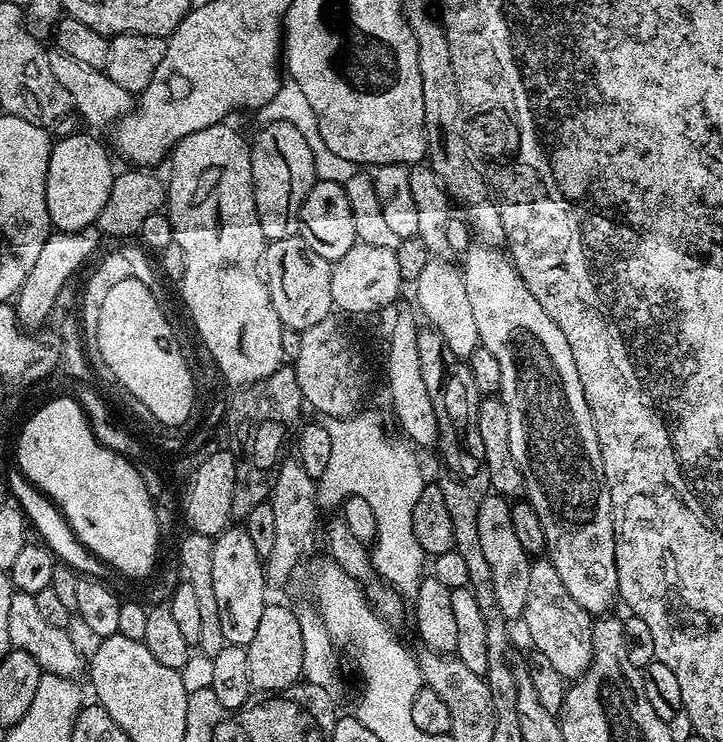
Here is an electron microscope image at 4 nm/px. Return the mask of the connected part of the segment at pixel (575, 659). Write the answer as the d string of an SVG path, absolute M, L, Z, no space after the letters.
M533 559L530 566L530 594L526 594L522 625L532 639L531 647L544 652L554 665L554 670L565 678L579 676L592 660L592 621L593 617L586 609L570 598L570 590L562 586L562 578L558 578L558 570L551 560Z

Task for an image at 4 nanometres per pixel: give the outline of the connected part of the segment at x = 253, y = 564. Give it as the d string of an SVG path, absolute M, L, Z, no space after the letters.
M229 526L215 537L210 575L214 577L214 598L218 601L218 614L222 618L224 643L246 646L250 638L254 638L254 630L258 630L258 621L262 619L262 610L266 603L266 581L264 560L258 550L254 550L250 534L243 526Z

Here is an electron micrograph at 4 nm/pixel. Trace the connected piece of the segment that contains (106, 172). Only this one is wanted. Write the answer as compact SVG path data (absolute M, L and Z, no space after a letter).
M84 132L57 139L52 145L46 174L46 206L53 229L77 232L93 227L98 214L102 214L102 206L106 206L106 198L110 198L113 175L112 160L102 141Z

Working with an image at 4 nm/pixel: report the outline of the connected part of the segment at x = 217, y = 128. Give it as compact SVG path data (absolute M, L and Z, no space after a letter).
M221 122L206 126L206 130L198 130L176 143L170 153L172 173L166 176L166 214L174 230L174 243L182 246L186 258L186 274L178 282L178 288L188 307L188 316L209 352L211 363L220 369L221 377L235 386L247 386L265 381L285 363L286 329L280 323L278 310L274 310L274 302L270 302L262 275L266 241L254 206L250 144L230 125Z

